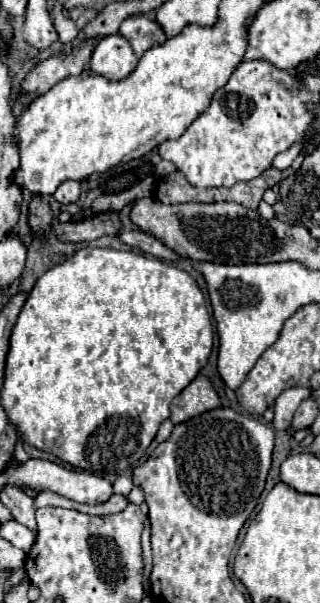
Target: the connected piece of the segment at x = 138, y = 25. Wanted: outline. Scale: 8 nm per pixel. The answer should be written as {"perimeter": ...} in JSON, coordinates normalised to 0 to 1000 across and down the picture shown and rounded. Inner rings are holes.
{"perimeter":[[[413,27],[394,30],[375,43],[375,56],[413,73],[419,90],[438,96],[456,83],[469,83],[475,76],[513,73],[519,70],[519,56],[513,50],[463,27]],[[475,56],[475,66],[469,66]]]}

